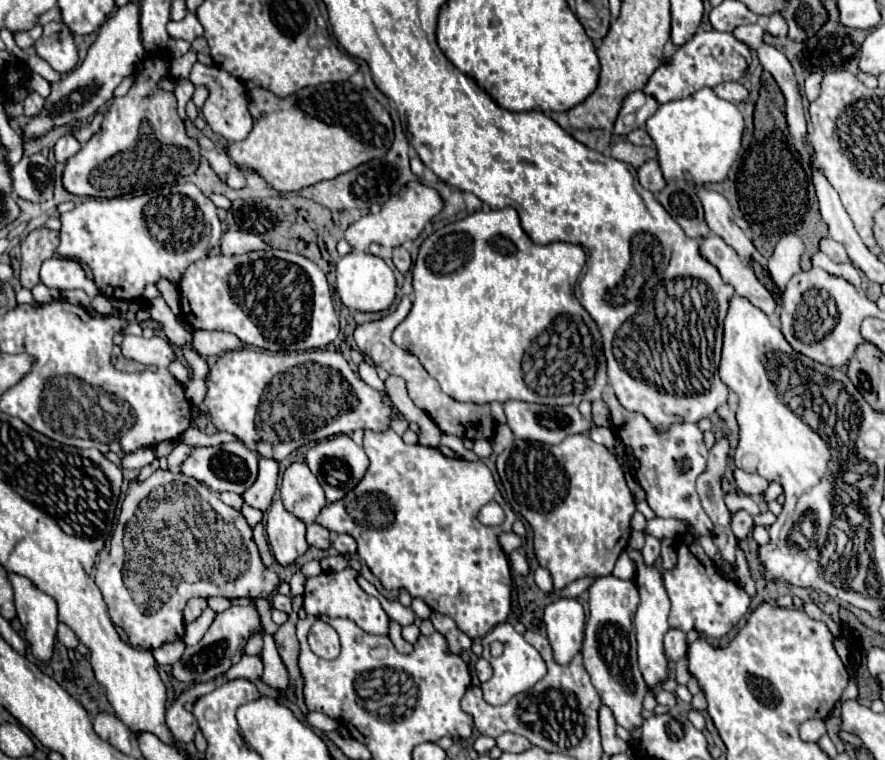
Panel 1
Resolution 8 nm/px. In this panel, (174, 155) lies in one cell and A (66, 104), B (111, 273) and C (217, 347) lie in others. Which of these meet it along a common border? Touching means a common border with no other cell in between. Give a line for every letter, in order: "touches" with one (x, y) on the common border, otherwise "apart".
A: touches (140, 63)
B: touches (133, 193)
C: apart

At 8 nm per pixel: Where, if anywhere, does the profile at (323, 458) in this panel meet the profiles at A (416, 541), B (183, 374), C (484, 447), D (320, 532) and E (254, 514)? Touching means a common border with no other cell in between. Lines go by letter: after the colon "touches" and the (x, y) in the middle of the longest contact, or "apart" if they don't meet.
A: touches (358, 481)
B: apart
C: apart
D: apart
E: apart

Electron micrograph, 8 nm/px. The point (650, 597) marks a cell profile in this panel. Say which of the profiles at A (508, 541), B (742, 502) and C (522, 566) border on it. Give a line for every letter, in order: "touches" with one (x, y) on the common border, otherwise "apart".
A: apart
B: apart
C: apart

